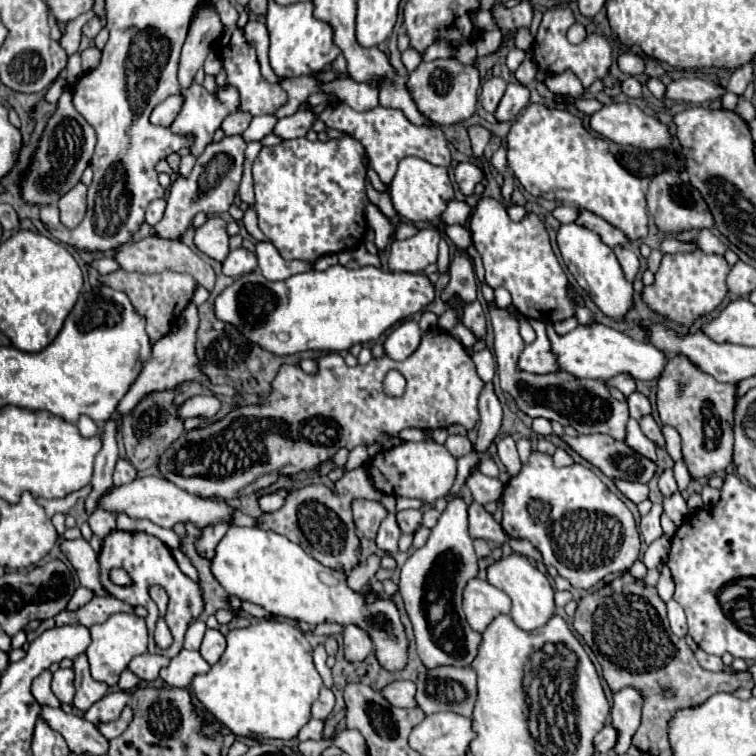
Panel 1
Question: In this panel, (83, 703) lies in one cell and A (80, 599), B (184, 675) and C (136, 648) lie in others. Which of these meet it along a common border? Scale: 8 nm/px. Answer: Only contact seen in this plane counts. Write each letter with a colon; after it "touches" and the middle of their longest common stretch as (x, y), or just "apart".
A: apart
B: apart
C: touches (91, 674)

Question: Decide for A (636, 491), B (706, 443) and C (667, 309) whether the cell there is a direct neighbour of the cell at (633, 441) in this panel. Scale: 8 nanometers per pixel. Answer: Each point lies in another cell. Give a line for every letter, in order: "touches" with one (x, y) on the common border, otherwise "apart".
A: apart
B: apart
C: apart

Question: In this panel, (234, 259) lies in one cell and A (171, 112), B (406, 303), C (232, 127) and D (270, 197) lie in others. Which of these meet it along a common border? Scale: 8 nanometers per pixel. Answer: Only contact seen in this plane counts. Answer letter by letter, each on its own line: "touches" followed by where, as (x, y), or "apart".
A: apart
B: touches (245, 274)
C: apart
D: apart

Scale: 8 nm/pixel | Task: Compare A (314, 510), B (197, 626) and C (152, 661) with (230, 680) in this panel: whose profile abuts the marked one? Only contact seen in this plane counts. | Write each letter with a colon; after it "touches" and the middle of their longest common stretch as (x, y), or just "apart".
A: apart
B: apart
C: apart

